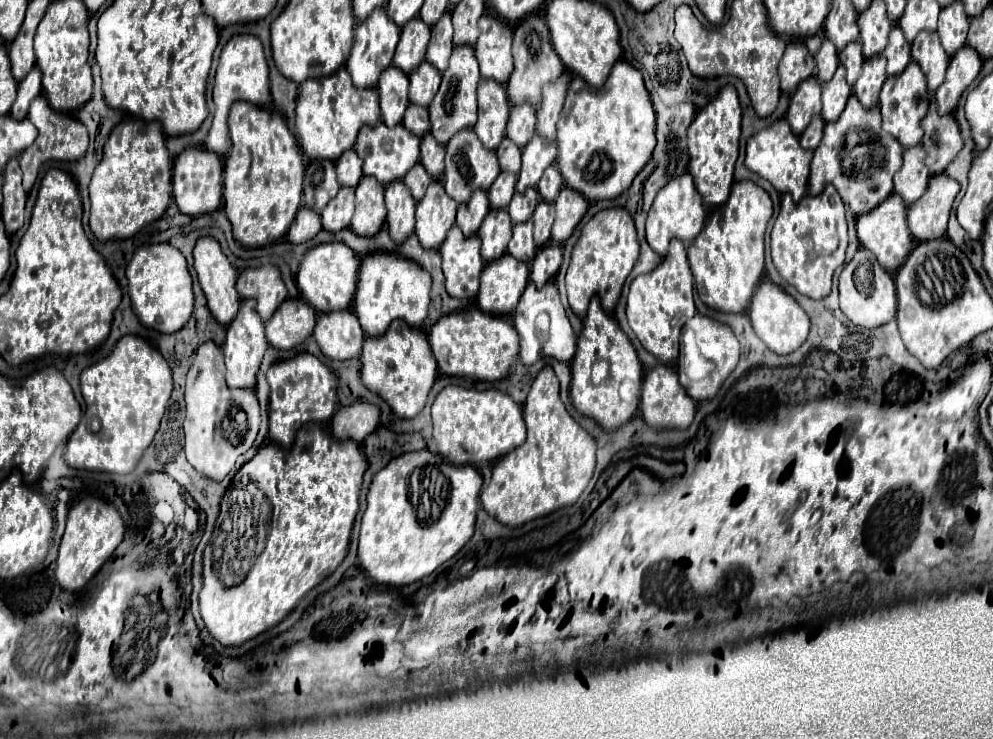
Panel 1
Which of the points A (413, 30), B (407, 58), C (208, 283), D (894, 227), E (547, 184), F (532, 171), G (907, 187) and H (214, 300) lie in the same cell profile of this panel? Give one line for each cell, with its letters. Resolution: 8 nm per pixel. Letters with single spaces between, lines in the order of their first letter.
A B
C H
D
E
F
G

